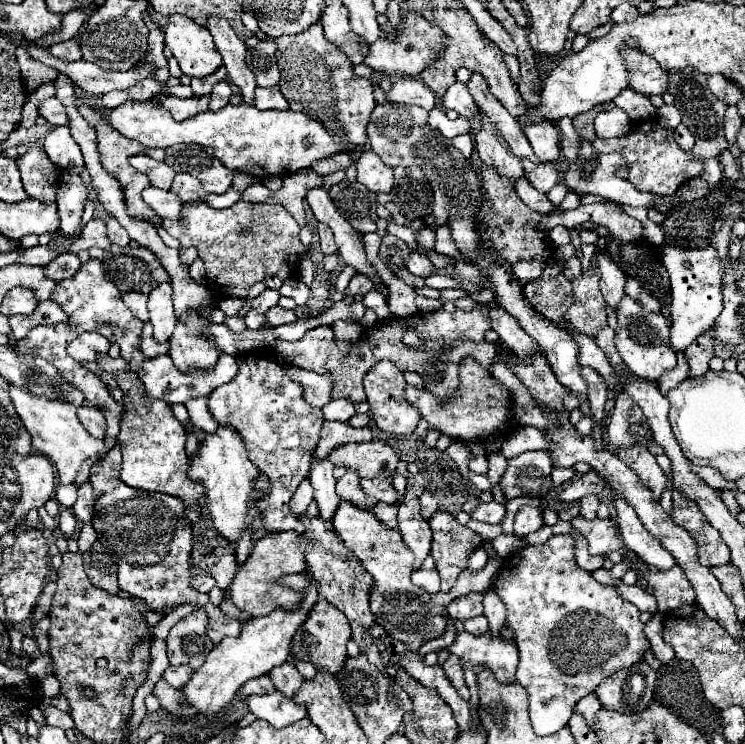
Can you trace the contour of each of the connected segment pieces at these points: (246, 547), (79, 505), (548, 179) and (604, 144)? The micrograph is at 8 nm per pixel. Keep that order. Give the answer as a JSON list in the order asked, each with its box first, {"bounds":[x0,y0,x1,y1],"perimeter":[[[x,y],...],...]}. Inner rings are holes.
[{"bounds":[236,532,253,564],"perimeter":[[[245,532],[245,534],[239,538],[239,542],[237,542],[236,560],[239,564],[243,564],[243,562],[247,560],[251,546],[253,546],[253,544],[251,544],[251,536],[249,536],[249,532]]]},{"bounds":[73,482,95,522],"perimeter":[[[85,482],[83,486],[79,486],[77,492],[77,502],[73,504],[73,514],[81,520],[81,522],[91,522],[95,512],[95,500],[93,500],[93,488],[89,482]]]},{"bounds":[523,160,559,194],"perimeter":[[[523,160],[523,168],[525,168],[525,178],[531,182],[531,186],[543,194],[557,184],[559,174],[551,162],[533,164],[531,160]]]},{"bounds":[593,120,703,194],"perimeter":[[[653,120],[647,122],[639,122],[635,124],[633,132],[621,138],[611,138],[611,140],[603,140],[597,138],[593,142],[593,146],[599,152],[619,152],[625,162],[627,162],[627,170],[629,170],[629,182],[643,192],[653,192],[653,194],[675,194],[677,188],[695,178],[701,172],[703,162],[695,162],[691,160],[689,152],[683,152],[675,138],[673,138],[673,130],[671,128],[663,128]]]}]

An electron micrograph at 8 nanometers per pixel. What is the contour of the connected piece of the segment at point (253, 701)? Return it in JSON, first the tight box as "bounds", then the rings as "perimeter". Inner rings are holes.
{"bounds":[247,692,307,728],"perimeter":[[[279,692],[251,696],[247,698],[247,704],[257,718],[267,720],[273,728],[285,728],[307,716],[307,708],[303,704],[295,704],[291,698]]]}

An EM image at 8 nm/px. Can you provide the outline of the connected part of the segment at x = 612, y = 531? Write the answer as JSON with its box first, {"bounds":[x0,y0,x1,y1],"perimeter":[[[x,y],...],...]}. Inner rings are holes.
{"bounds":[571,516,623,554],"perimeter":[[[577,516],[571,520],[573,528],[579,530],[587,542],[589,542],[589,552],[591,554],[609,554],[609,552],[619,552],[623,546],[619,538],[619,530],[613,520],[585,520],[583,516]]]}

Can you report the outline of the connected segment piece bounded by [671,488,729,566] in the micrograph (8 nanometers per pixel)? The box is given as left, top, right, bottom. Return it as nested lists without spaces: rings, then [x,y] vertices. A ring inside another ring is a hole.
[[[673,488],[673,510],[671,520],[685,528],[697,544],[697,560],[703,566],[719,566],[729,562],[729,546],[723,542],[721,534],[709,524],[701,508]]]

